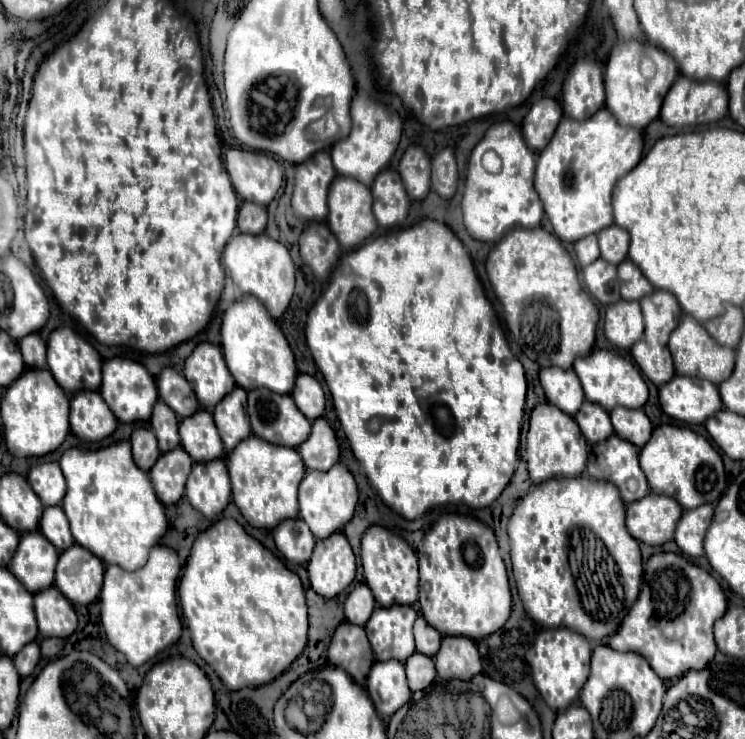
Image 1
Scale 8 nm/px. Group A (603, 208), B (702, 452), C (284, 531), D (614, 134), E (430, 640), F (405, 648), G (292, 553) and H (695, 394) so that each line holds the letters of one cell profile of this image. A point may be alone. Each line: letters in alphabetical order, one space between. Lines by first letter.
A D
B
C G
E
F
H

